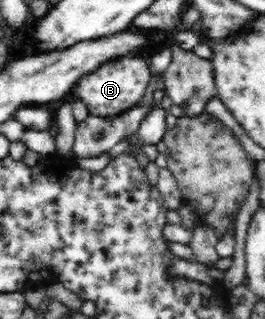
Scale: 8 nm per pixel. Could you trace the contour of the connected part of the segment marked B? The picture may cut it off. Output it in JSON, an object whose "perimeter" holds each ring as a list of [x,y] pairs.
{"perimeter":[[[116,59],[104,63],[98,71],[84,75],[73,93],[82,100],[88,108],[90,116],[114,117],[125,115],[126,111],[137,106],[138,102],[144,96],[148,83],[150,83],[150,68],[144,59]]]}

